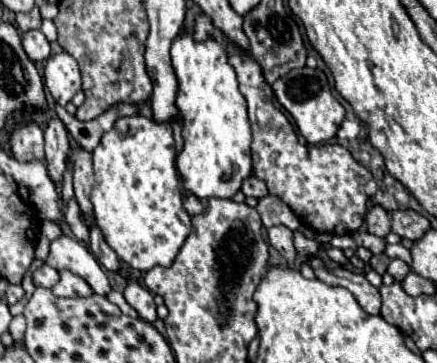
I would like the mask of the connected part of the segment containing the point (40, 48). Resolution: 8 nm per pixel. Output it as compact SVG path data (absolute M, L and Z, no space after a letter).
M29 30L23 34L23 48L33 62L43 62L49 58L49 42L39 30Z

